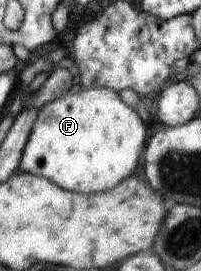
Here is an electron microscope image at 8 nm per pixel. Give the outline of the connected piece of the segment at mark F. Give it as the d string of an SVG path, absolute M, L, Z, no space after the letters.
M82 88L80 93L67 93L46 103L33 124L31 135L19 164L19 171L56 182L63 189L80 194L100 194L121 183L135 173L141 151L146 146L147 131L143 120L133 107L121 100L118 92L109 88Z

